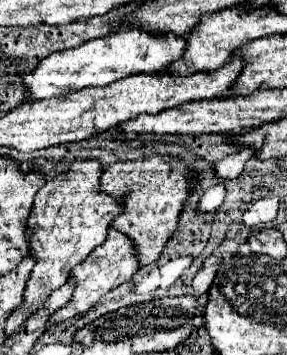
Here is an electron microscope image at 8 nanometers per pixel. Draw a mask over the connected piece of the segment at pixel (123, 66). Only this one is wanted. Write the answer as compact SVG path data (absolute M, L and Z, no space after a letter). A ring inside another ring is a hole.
M119 29L101 39L85 41L79 47L51 53L41 59L37 67L23 77L23 87L29 101L61 97L85 87L105 87L113 81L119 81L137 73L159 73L169 63L177 61L185 51L185 39L167 35L151 35L139 29Z

